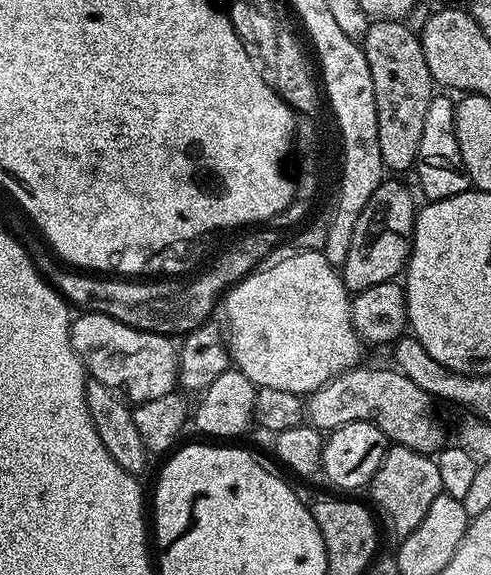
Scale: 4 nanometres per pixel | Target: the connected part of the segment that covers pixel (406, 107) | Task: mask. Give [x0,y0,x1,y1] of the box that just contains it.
[362,18,434,171]

